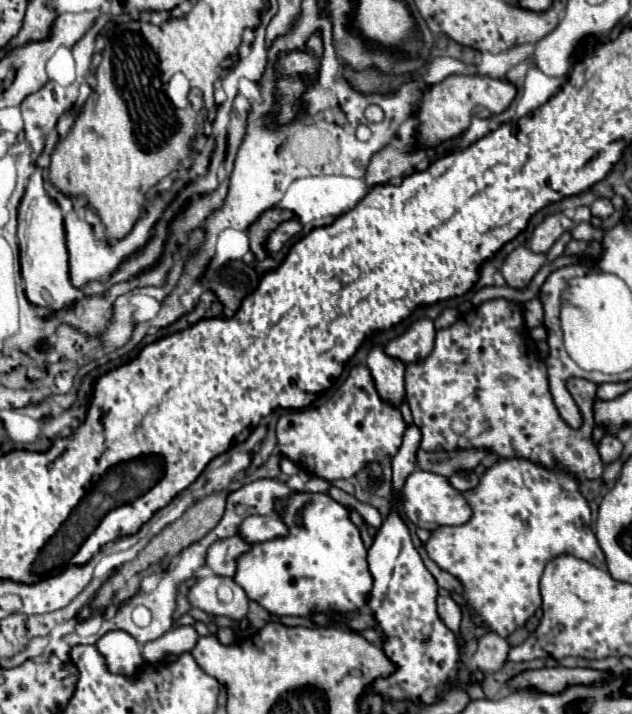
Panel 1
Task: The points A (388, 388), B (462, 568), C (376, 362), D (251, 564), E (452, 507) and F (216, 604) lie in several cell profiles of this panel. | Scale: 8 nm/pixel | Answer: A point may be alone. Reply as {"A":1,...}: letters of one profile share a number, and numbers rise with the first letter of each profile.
{"A":1,"B":2,"C":1,"D":3,"E":4,"F":5}

